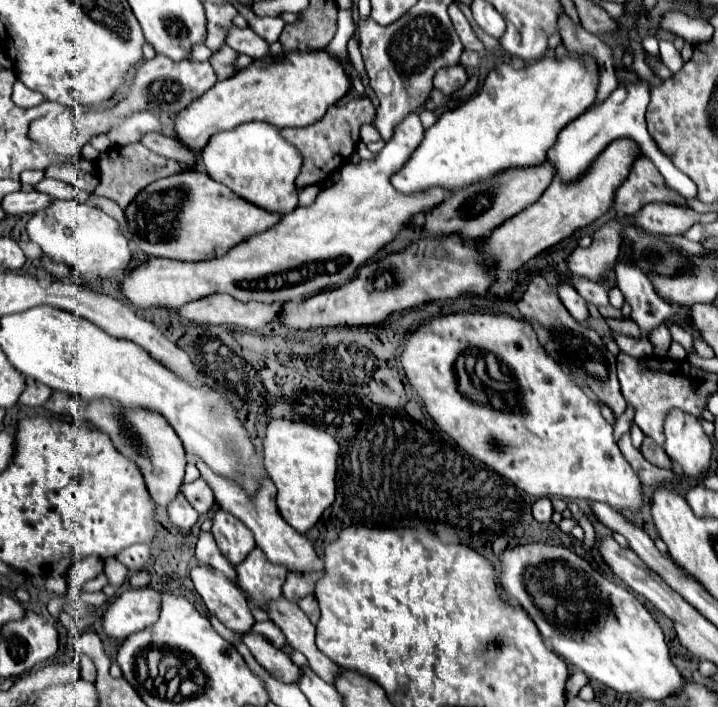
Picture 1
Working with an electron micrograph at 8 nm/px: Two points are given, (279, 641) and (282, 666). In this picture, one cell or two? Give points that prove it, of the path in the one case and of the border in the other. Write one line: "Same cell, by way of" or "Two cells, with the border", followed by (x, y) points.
Two cells, with the border (252, 631), (256, 632), (257, 634), (265, 636), (265, 638), (267, 638), (267, 640), (271, 642), (273, 646), (275, 646), (275, 648), (283, 649)

